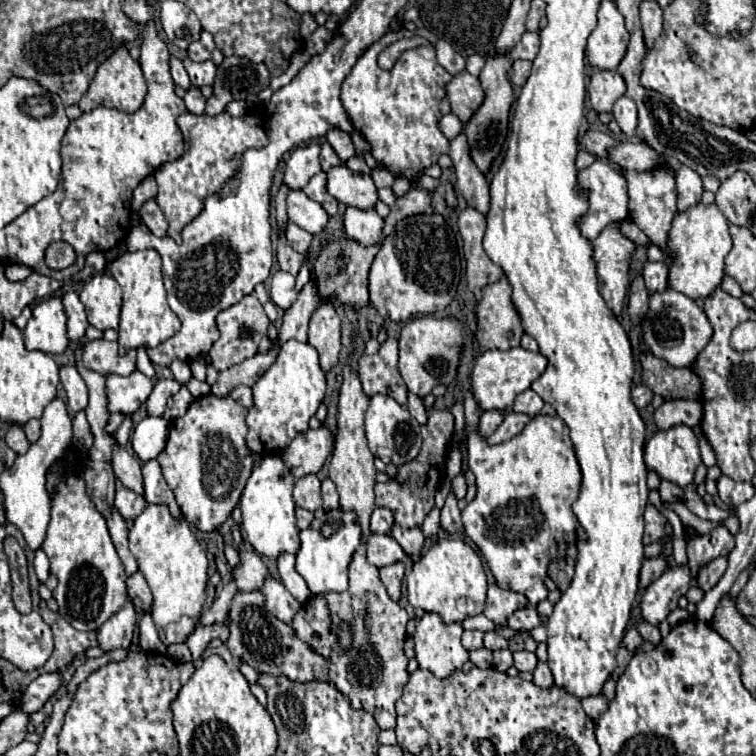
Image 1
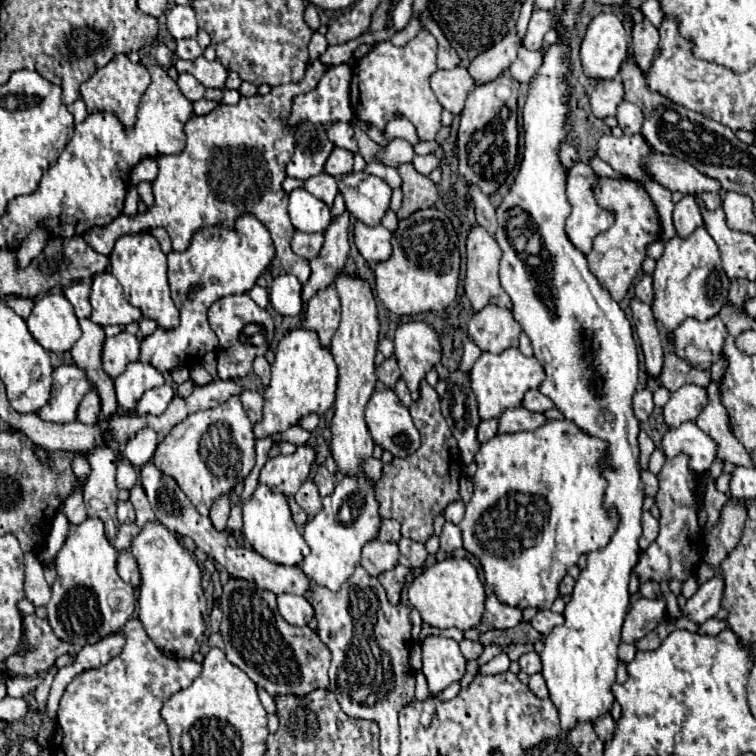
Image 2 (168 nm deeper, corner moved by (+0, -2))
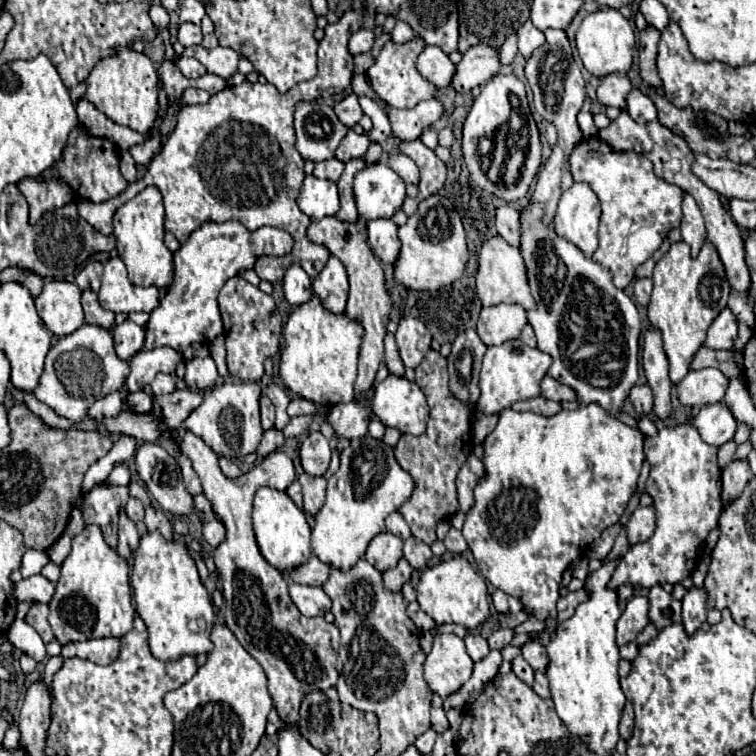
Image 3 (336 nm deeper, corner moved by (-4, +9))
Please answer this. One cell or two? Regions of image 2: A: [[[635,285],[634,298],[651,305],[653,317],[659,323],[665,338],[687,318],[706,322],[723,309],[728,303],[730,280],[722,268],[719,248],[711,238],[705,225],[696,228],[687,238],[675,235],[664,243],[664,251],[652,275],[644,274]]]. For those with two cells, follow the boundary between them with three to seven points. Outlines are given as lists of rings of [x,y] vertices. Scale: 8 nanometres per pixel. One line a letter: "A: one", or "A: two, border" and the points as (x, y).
A: two, border (652, 275), (653, 299), (651, 304)

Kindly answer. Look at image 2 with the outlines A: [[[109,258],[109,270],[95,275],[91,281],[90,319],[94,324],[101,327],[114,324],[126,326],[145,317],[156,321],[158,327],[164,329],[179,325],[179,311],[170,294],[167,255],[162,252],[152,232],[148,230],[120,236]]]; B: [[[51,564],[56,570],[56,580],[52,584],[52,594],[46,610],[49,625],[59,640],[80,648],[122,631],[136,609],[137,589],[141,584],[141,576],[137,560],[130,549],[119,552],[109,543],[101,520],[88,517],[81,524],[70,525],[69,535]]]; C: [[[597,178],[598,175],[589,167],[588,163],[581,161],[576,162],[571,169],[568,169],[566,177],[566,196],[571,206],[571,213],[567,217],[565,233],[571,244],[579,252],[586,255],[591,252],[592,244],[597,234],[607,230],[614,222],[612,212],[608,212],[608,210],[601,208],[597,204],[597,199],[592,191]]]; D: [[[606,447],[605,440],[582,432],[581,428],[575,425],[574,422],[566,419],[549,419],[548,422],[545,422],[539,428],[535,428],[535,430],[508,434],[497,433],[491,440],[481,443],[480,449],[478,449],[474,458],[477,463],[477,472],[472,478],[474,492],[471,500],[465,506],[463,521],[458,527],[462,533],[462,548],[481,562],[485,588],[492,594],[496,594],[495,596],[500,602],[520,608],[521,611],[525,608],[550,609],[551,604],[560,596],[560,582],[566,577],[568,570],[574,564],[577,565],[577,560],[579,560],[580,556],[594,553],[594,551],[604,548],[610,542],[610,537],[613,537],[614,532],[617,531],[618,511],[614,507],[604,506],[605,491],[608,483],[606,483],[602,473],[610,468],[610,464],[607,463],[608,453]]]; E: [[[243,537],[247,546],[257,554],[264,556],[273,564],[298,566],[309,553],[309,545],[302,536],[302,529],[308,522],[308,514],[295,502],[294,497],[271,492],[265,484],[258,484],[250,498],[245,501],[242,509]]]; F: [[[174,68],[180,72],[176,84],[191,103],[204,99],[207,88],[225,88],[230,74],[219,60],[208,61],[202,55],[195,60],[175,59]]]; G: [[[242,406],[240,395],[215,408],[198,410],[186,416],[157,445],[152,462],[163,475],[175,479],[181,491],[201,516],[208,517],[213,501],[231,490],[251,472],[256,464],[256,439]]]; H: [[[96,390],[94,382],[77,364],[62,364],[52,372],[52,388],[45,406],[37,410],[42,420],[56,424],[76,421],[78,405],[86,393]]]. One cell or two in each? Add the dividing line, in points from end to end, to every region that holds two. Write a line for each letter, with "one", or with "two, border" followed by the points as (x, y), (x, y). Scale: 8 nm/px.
A: two, border (109, 269), (110, 273), (120, 284), (122, 295), (141, 312), (142, 316)
B: two, border (119, 552), (116, 557), (116, 572), (136, 590)
C: one
D: one
E: two, border (288, 497), (287, 503), (292, 521), (300, 531)
F: two, border (180, 73), (183, 71), (191, 73), (206, 88)
G: one
H: one

